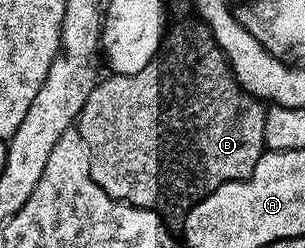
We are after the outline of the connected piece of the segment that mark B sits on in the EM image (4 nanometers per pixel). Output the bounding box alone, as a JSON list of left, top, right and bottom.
[77,17,267,224]

